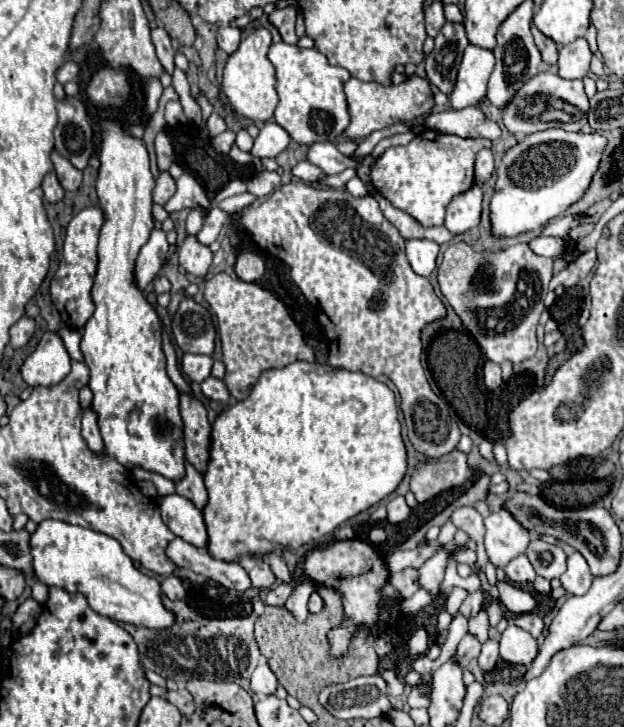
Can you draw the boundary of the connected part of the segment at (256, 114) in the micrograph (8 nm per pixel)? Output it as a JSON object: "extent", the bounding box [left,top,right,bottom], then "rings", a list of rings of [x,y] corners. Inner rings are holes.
{"extent":[222,27,278,125],"rings":[[[258,27],[240,41],[238,49],[228,55],[228,61],[224,65],[222,89],[224,89],[226,99],[238,113],[242,113],[246,119],[250,119],[256,125],[270,121],[278,105],[278,93],[274,89],[276,73],[272,69],[272,63],[266,57],[270,43],[272,43],[270,31],[264,27]]]}

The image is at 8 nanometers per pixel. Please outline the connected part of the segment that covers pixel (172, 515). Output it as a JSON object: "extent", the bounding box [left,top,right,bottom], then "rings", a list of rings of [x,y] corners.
{"extent":[158,493,208,549],"rings":[[[176,493],[162,497],[158,505],[162,511],[164,523],[176,537],[192,543],[198,549],[206,549],[208,533],[206,533],[202,511],[198,511],[188,499]]]}

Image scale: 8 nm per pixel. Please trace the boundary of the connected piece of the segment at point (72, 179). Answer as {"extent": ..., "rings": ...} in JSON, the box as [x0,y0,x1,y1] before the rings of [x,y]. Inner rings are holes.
{"extent":[52,151,82,191],"rings":[[[52,151],[52,163],[54,163],[54,171],[56,171],[56,177],[58,177],[60,185],[66,191],[76,191],[82,183],[82,171],[76,169],[68,159],[64,159],[56,151]]]}

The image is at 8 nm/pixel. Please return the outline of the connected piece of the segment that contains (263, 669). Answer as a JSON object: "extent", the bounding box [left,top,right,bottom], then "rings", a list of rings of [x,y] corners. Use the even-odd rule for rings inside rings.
{"extent":[252,657,276,693],"rings":[[[262,657],[258,667],[252,673],[252,691],[254,693],[276,693],[276,675],[268,667],[268,661]]]}

